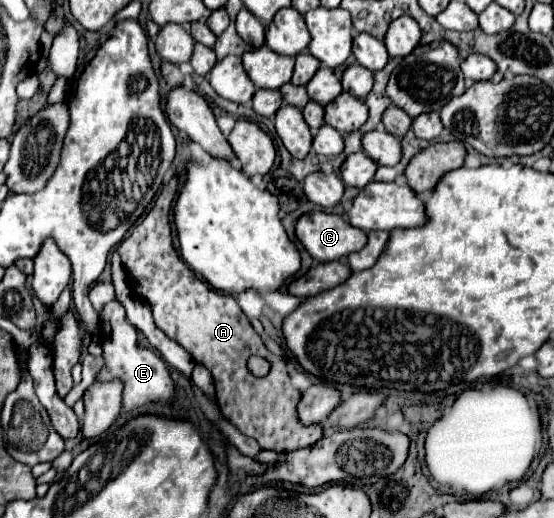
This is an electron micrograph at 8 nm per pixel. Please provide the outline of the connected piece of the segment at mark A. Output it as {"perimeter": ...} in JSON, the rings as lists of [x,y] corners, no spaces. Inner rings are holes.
{"perimeter":[[[174,176],[170,180],[170,184],[160,190],[160,194],[156,196],[150,212],[142,218],[142,222],[130,232],[128,238],[124,238],[118,244],[118,252],[122,256],[122,266],[126,270],[132,292],[138,298],[142,298],[142,300],[146,300],[150,304],[152,314],[154,314],[154,324],[170,340],[178,342],[198,364],[202,364],[204,368],[210,370],[210,374],[214,378],[214,388],[216,388],[216,402],[218,402],[224,418],[230,420],[242,434],[254,438],[260,444],[262,450],[290,452],[290,450],[298,450],[298,448],[304,448],[304,446],[312,446],[314,442],[318,442],[322,438],[322,424],[306,426],[306,424],[300,422],[296,406],[298,406],[302,394],[290,382],[286,360],[282,356],[272,354],[266,348],[262,338],[252,328],[248,316],[236,304],[234,296],[212,290],[206,282],[202,282],[202,278],[194,270],[190,270],[190,266],[186,266],[186,262],[182,262],[178,252],[174,250],[170,212],[172,212],[172,204],[176,200],[176,194],[178,194],[178,178]],[[252,354],[258,354],[258,356],[266,358],[272,364],[272,370],[270,370],[270,374],[266,378],[256,378],[256,376],[252,376],[248,372],[246,360]]]}

